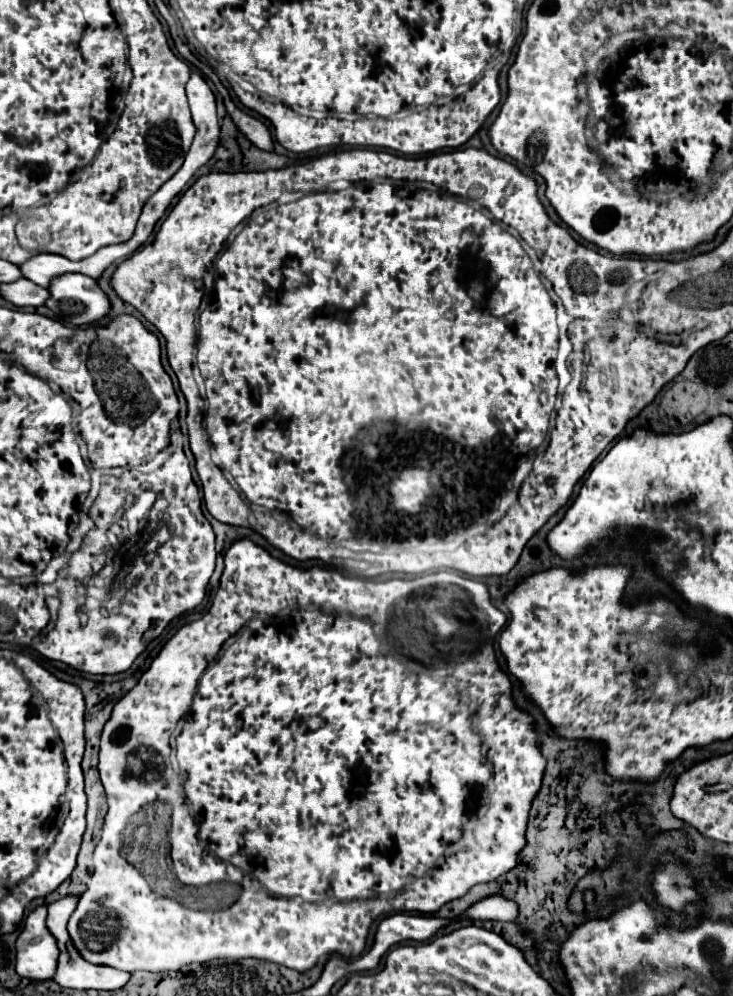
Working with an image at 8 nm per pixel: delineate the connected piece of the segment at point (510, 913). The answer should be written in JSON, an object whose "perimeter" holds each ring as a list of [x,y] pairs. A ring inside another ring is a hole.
{"perimeter":[[[502,896],[486,898],[486,920],[514,922],[516,916],[518,916],[518,906],[512,900],[506,900]]]}

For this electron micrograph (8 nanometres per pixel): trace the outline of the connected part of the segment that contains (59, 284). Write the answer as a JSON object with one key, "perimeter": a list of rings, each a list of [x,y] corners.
{"perimeter":[[[62,274],[50,282],[48,292],[50,298],[44,306],[66,324],[94,324],[110,310],[110,302],[96,280],[84,274]]]}

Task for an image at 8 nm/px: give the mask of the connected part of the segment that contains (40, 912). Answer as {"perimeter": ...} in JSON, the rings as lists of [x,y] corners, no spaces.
{"perimeter":[[[38,906],[36,910],[32,910],[24,922],[24,928],[16,940],[16,974],[22,978],[30,978],[30,980],[40,980],[36,976],[48,976],[52,978],[56,972],[56,964],[58,964],[58,946],[54,936],[48,932],[46,928],[46,906]]]}

